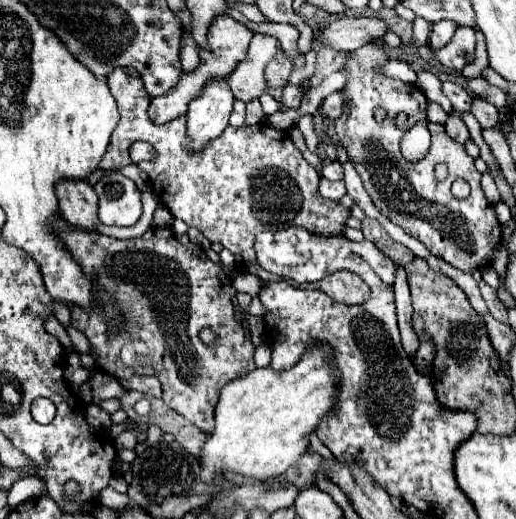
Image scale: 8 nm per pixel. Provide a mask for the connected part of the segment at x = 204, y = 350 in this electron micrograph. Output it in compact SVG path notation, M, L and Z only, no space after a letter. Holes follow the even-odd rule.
M57 219L53 225L55 225L57 235L63 239L63 243L67 245L67 249L73 253L75 261L83 267L83 271L85 271L87 275L97 275L97 285L99 285L97 291L99 291L99 299L103 301L103 307L99 307L99 309L89 309L89 311L83 311L83 309L79 309L79 307L71 307L71 325L87 335L91 347L93 347L93 359L97 361L99 369L105 371L105 373L109 373L109 375L113 375L113 377L131 377L131 375L139 375L139 377L153 375L153 377L157 377L157 379L161 381L161 385L163 385L163 391L165 391L165 403L167 403L171 409L175 409L179 415L183 415L185 419L189 419L193 425L197 425L199 429L203 429L205 433L211 433L211 431L215 429L215 419L213 419L213 415L215 415L215 405L217 405L217 399L219 399L219 391L221 391L231 379L237 379L239 375L245 375L245 373L249 371L249 363L251 363L251 369L255 369L255 363L253 363L255 347L253 347L253 343L245 337L245 327L235 319L235 311L233 311L233 303L231 303L231 299L233 299L233 295L235 295L235 287L233 287L231 279L225 277L225 273L221 271L221 267L219 267L217 263L213 263L199 245L191 243L191 239L189 239L187 235L175 233L171 227L151 227L151 229L143 235L145 239L141 239L141 237L139 237L139 239L115 239L115 237L107 237L107 235L101 235L101 233L95 233L95 231L83 231L83 229L79 229L79 227L67 225L67 221L63 221L63 219ZM109 301L115 301L117 307L115 307L115 309L109 307L109 305L107 305ZM203 327L209 327L209 329L217 335L217 343L215 343L215 345L205 345L205 343L199 339L199 331L201 331Z

